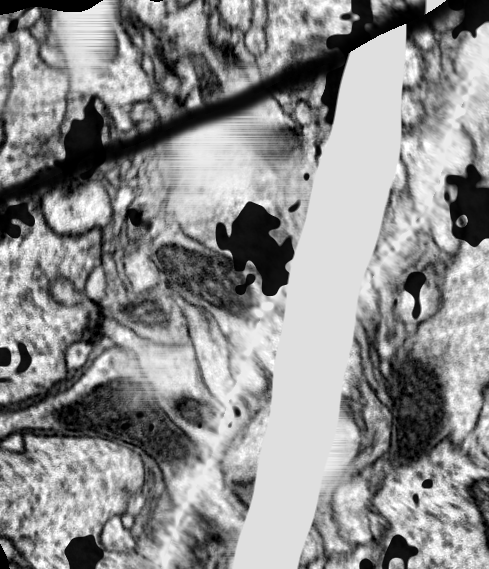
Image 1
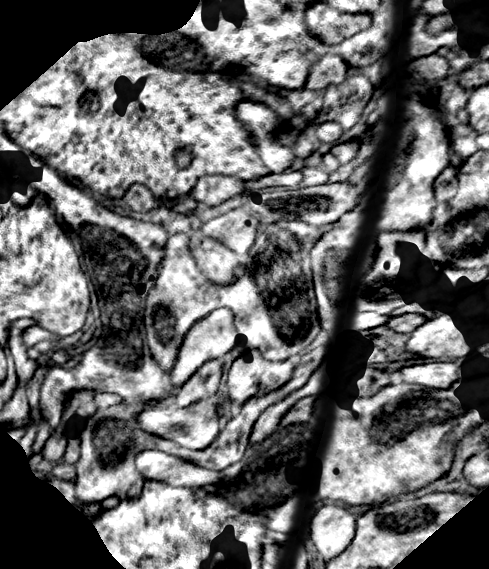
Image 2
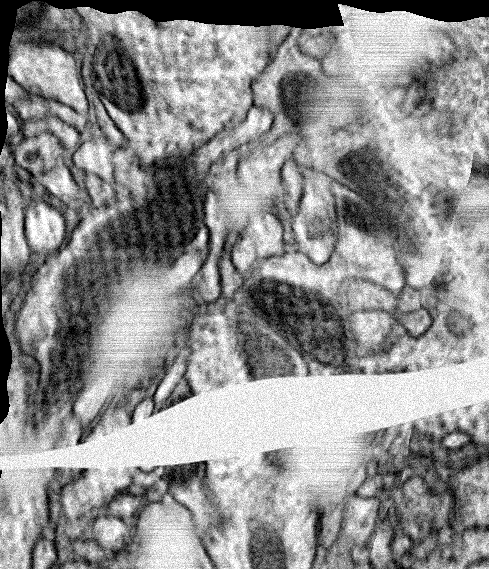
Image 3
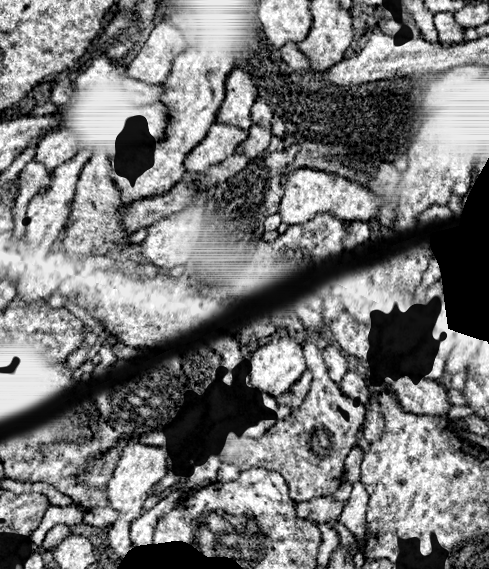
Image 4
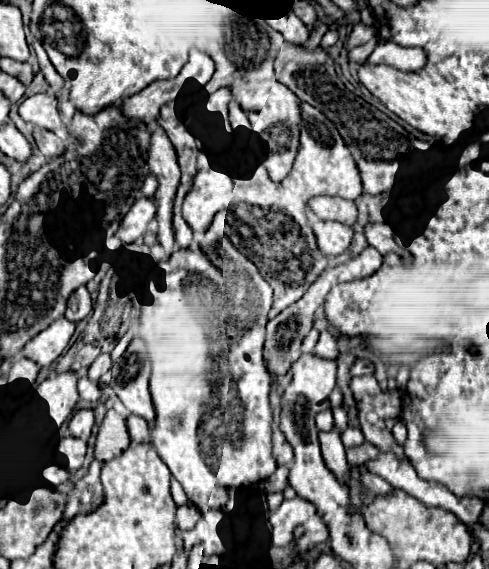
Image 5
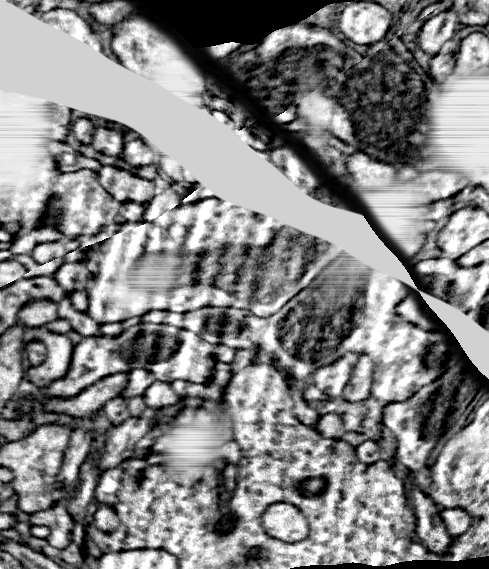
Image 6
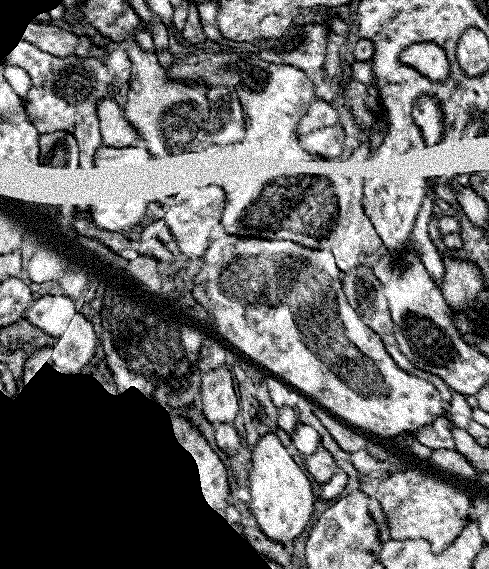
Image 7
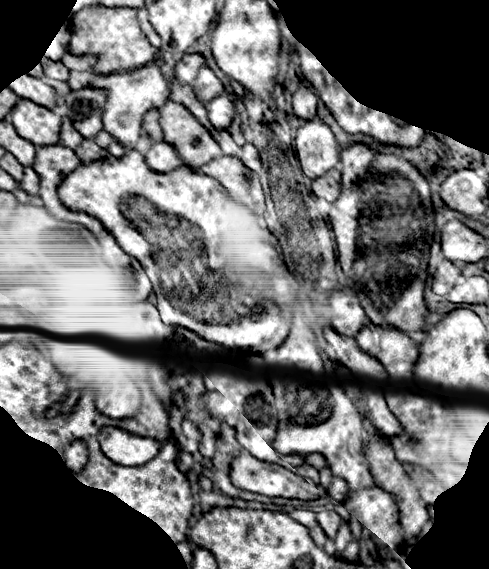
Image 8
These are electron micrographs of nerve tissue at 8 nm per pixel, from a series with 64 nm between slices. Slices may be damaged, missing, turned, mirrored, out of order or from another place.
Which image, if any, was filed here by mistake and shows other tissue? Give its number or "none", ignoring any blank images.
4

